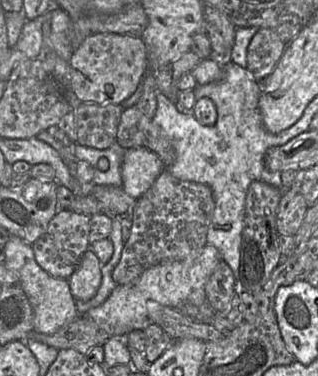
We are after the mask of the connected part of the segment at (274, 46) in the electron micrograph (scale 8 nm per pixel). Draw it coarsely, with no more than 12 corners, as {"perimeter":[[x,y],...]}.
{"perimeter":[[259,28],[248,45],[245,69],[263,81],[286,46]]}

